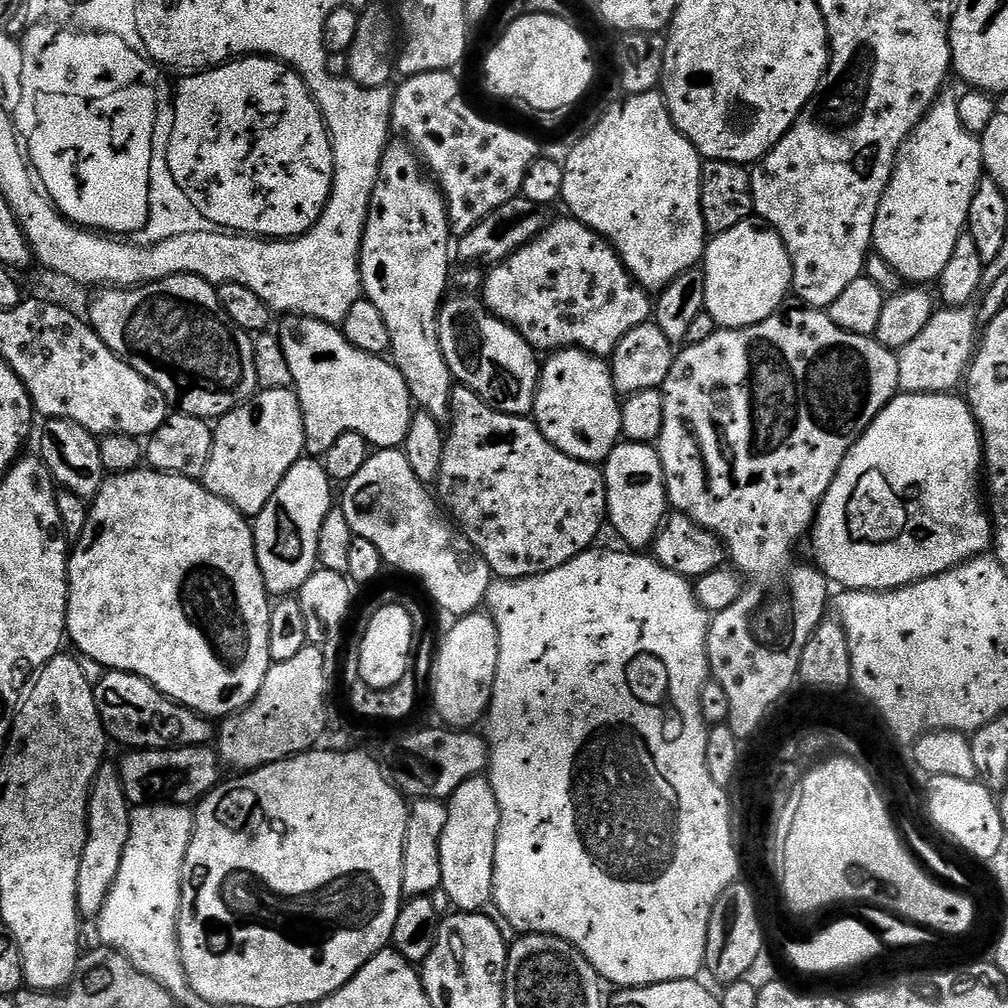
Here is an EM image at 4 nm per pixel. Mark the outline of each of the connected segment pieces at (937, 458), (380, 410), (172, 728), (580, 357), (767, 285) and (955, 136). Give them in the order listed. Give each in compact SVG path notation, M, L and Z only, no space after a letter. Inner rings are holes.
M897 394L880 413L874 418L874 422L870 422L870 426L862 435L856 439L854 446L846 454L846 458L842 462L842 466L838 470L838 474L834 478L834 482L830 486L830 490L826 490L824 501L816 510L816 518L810 529L810 541L812 540L812 556L815 567L824 573L825 577L833 585L841 584L841 589L855 590L857 592L891 592L897 588L904 588L907 584L917 584L920 580L925 580L931 576L942 574L946 570L956 568L960 564L964 564L967 560L973 559L981 554L987 553L993 547L994 537L992 534L992 521L989 513L980 505L980 496L982 500L982 441L980 438L980 428L976 425L976 419L972 416L972 409L968 407L967 399L956 397L956 394Z
M292 314L281 320L284 321L281 322L280 328L278 327L280 345L286 354L286 362L290 365L292 388L304 408L307 455L312 458L323 457L324 453L330 450L330 446L334 446L339 436L347 432L362 434L362 438L366 438L369 445L376 450L399 449L410 430L414 401L408 393L406 378L402 378L391 359L355 348L339 331L329 331L332 333L327 336L324 333L324 321L316 320L313 316Z
M111 670L103 673L104 677L99 681L98 679L94 684L94 691L96 693L96 705L98 706L98 714L100 720L104 723L104 731L109 737L112 736L120 744L125 744L125 749L128 750L155 750L157 748L194 748L197 746L204 746L209 743L208 739L213 739L214 736L214 724L211 719L207 716L201 716L199 712L193 712L190 708L185 708L182 704L177 704L175 700L171 700L169 696L163 696L160 691L150 682L146 682L141 676L136 676L132 672L113 672Z
M562 348L543 361L536 386L534 423L559 452L587 464L599 465L621 443L621 397L612 381L611 367L601 357L582 349Z
M759 218L738 222L730 230L713 235L707 241L702 261L704 273L704 312L712 317L713 325L721 329L749 328L770 314L779 312L792 288L792 259L788 256L782 238Z
M941 95L925 112L916 129L900 146L896 156L896 166L892 177L880 199L878 214L874 218L872 248L901 276L916 286L927 285L927 280L939 281L958 238L965 235L968 227L968 211L977 186L984 172L984 155L980 149L980 140L966 130L958 116L957 97ZM940 180L952 180L952 184L940 185Z

